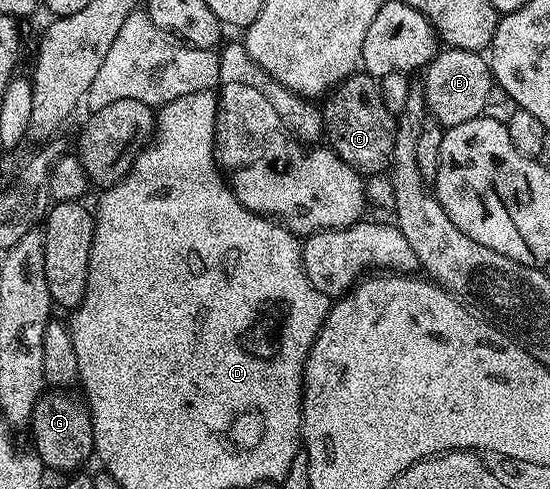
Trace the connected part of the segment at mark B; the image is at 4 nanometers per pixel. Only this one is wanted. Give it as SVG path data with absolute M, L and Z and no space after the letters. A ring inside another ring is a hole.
M444 48L427 64L422 77L421 88L423 97L427 100L428 114L436 117L443 124L444 130L457 127L457 123L469 123L469 119L483 116L485 98L489 95L493 78L488 58L482 52Z

